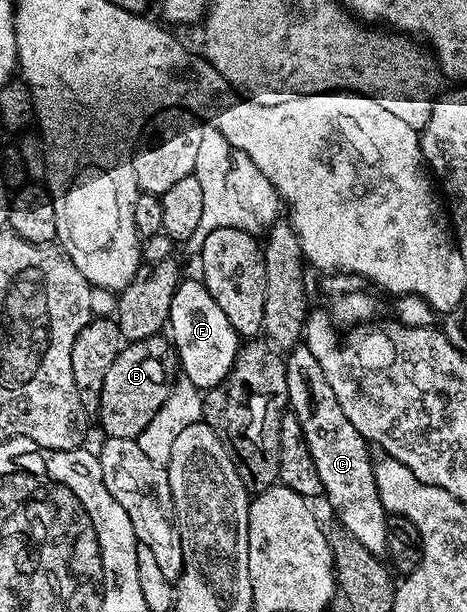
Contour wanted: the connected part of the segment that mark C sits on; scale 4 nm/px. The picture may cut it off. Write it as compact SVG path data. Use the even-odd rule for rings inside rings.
M299 343L289 350L284 357L286 378L288 379L289 412L300 419L300 427L304 431L304 439L308 443L308 451L312 451L312 463L316 463L316 471L320 471L320 483L325 500L330 500L334 513L343 530L352 534L368 551L379 555L385 554L388 530L388 514L382 508L380 491L376 487L374 467L372 464L371 446L348 423L348 415L336 403L336 394L332 392L332 383L320 368L316 355L308 351L304 343Z

